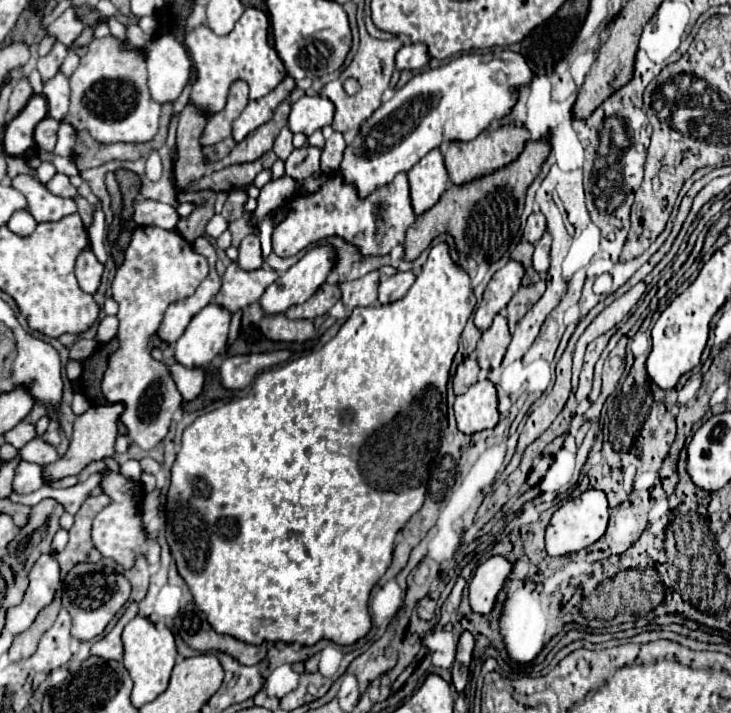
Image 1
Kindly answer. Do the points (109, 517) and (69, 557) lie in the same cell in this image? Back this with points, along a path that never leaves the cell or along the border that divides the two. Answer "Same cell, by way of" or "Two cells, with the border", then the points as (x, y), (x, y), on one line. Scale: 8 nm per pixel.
Two cells, with the border (103, 493), (111, 498), (111, 502), (94, 518), (91, 537), (94, 546), (100, 551), (104, 560)

